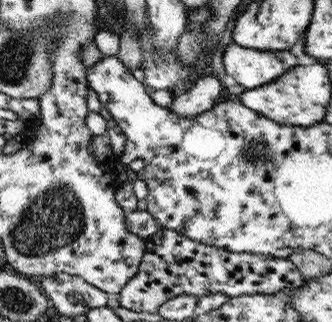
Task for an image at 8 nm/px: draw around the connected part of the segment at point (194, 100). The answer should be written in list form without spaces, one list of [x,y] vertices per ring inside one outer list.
[[[209,73],[177,94],[168,109],[171,108],[180,117],[192,118],[214,107],[222,90],[225,90],[225,86],[218,75]]]

